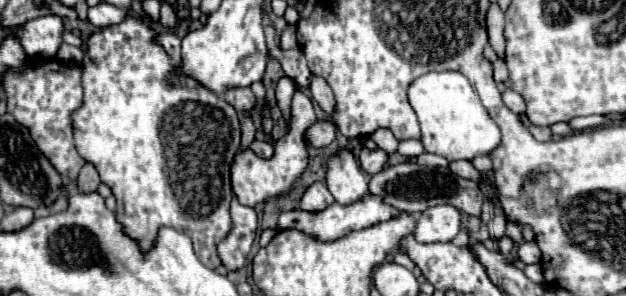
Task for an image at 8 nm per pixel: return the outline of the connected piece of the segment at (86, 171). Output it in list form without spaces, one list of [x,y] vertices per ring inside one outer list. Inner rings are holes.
[[[86,163],[86,165],[82,167],[76,183],[78,183],[78,191],[80,191],[80,193],[92,193],[92,191],[96,191],[98,185],[100,185],[98,171],[96,171],[90,163]]]

